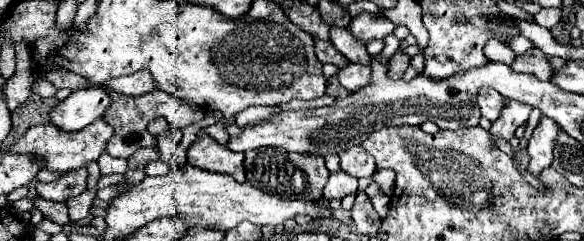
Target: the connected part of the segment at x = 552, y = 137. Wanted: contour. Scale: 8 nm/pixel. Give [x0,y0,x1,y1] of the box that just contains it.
[528,116,560,176]

